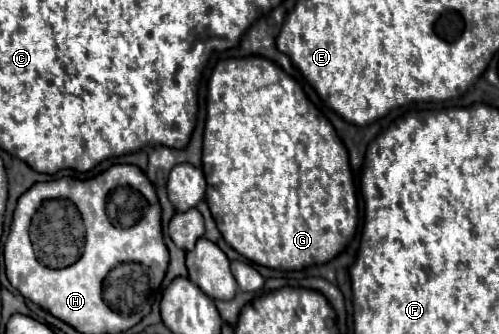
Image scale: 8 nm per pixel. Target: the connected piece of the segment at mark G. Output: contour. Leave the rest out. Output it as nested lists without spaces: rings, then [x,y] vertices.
[[[263,58],[221,60],[209,80],[207,124],[203,140],[207,204],[225,242],[255,264],[279,270],[301,270],[335,258],[357,228],[357,196],[347,148],[331,122],[309,102],[296,80]]]

